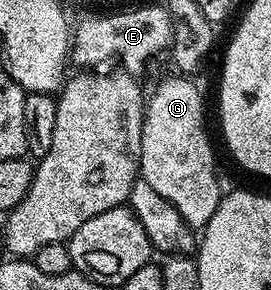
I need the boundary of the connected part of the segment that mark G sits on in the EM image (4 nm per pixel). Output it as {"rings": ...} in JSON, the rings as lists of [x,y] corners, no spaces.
{"rings":[[[175,74],[167,80],[162,80],[154,88],[154,93],[149,93],[144,104],[142,114],[142,145],[140,146],[140,178],[152,186],[188,222],[188,226],[201,230],[216,214],[216,206],[222,201],[224,188],[218,185],[218,168],[214,165],[214,148],[210,145],[210,136],[206,133],[206,108],[202,105],[202,92],[186,80],[185,75]]]}

